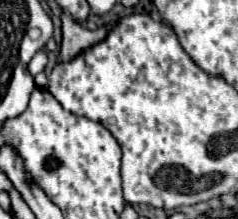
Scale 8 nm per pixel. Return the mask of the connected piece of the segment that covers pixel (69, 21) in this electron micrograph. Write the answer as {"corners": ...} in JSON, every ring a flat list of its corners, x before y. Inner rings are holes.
{"corners":[[63,16,61,20,63,20,63,42,61,42,61,52,59,52,59,62,73,60,85,48,91,48,93,44,103,40,111,28,109,24,91,32,87,26,81,26,75,18]]}

